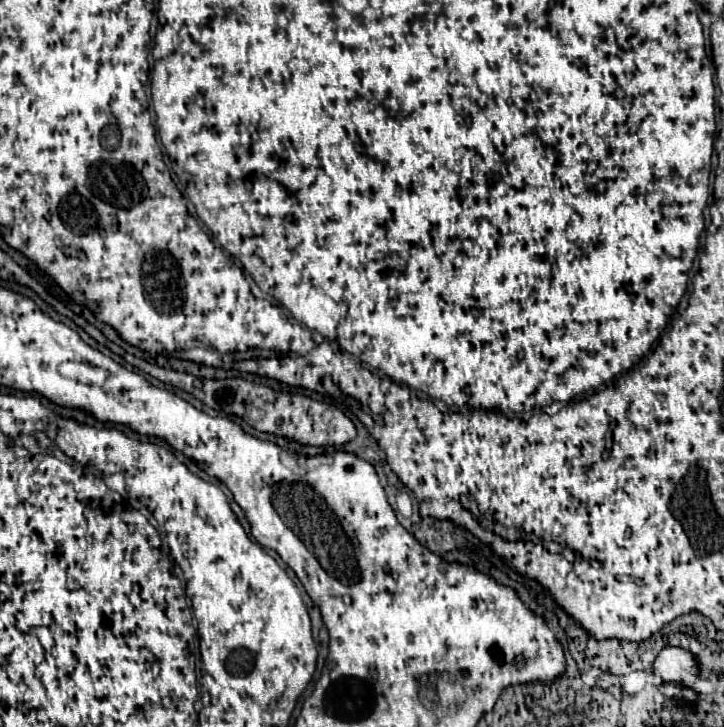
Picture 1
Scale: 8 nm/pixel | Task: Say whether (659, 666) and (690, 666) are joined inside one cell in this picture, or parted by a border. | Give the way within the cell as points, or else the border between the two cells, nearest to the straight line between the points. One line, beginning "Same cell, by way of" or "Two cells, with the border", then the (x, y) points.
Same cell, by way of (674, 659)

